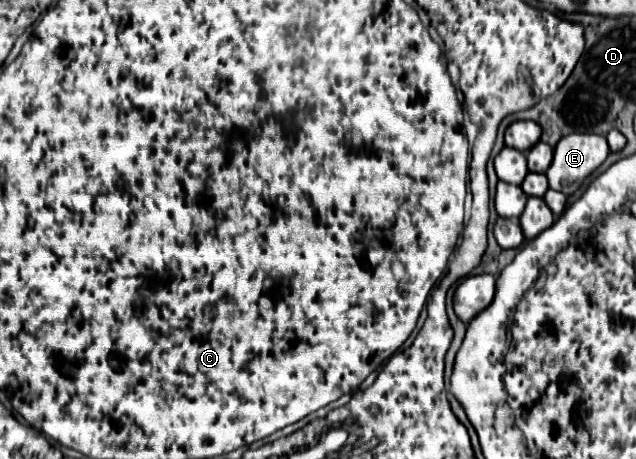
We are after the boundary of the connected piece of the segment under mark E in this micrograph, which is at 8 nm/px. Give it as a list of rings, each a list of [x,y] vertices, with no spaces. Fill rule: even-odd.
[[[572,133],[554,147],[554,161],[546,171],[550,189],[564,195],[578,191],[582,181],[594,173],[610,155],[606,137],[594,133]]]

